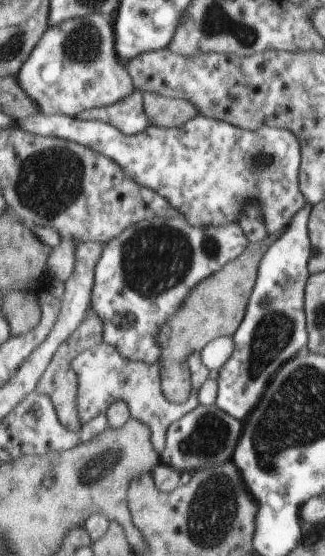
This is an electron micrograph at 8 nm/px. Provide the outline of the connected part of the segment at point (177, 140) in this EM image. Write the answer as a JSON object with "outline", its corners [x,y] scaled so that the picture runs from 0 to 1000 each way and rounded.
{"outline":[[[120,205],[55,223],[117,245],[203,250],[357,290],[418,329],[492,347],[606,408],[732,401],[754,387],[754,363],[794,360],[809,369],[828,421],[846,428],[948,369],[923,344],[932,268],[905,239],[880,230],[766,234],[622,205],[548,230],[474,225],[422,243],[385,243],[308,218],[240,216],[194,205]]]}

